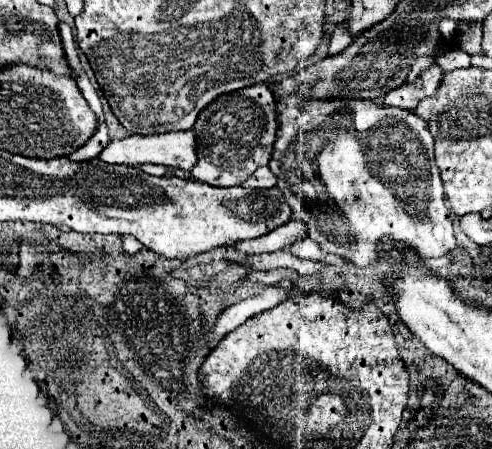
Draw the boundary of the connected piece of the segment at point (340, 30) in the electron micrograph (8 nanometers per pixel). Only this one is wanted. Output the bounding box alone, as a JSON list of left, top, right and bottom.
[329,22,353,54]

